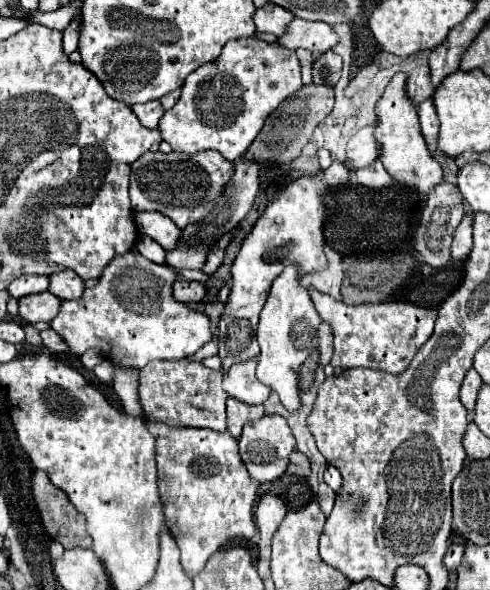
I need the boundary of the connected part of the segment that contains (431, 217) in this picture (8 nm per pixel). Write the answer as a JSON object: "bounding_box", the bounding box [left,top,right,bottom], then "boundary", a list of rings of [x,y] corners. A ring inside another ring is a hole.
{"bounding_box":[414,183,464,267],"boundary":[[[450,183],[450,201],[448,201],[448,195],[442,189],[434,189],[432,191],[432,195],[428,197],[428,201],[426,201],[426,205],[424,205],[422,213],[420,213],[420,225],[418,225],[418,231],[416,231],[416,237],[414,237],[414,247],[422,255],[424,263],[428,263],[432,267],[444,267],[446,263],[450,263],[452,235],[454,235],[462,215],[464,215],[464,211],[462,211],[462,197],[460,197],[456,185]],[[440,209],[444,209],[444,213]]]}

